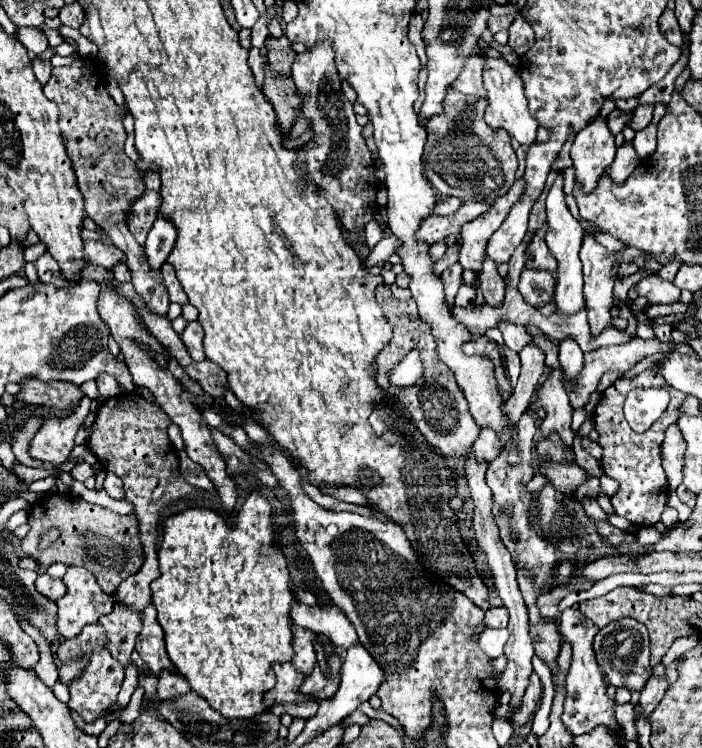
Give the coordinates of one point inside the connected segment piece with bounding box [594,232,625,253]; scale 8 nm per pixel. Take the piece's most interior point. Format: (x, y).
(613, 244)

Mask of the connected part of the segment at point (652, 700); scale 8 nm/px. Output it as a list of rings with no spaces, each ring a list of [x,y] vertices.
[[[657,664],[657,668],[653,668],[655,676],[653,680],[649,680],[641,690],[639,690],[639,702],[643,706],[643,716],[649,716],[649,712],[653,712],[653,708],[661,702],[661,696],[667,690],[667,682],[665,682],[665,668],[661,664]]]

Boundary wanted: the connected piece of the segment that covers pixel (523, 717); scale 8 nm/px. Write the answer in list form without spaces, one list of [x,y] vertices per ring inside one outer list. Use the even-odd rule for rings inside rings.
[[[533,672],[533,674],[531,674],[531,680],[529,680],[529,688],[527,688],[527,692],[525,692],[525,696],[523,696],[523,704],[521,704],[519,712],[517,712],[517,716],[513,718],[515,732],[517,732],[525,722],[531,720],[533,712],[535,712],[537,706],[539,706],[541,694],[543,694],[543,690],[541,690],[541,680],[539,680],[539,676]]]

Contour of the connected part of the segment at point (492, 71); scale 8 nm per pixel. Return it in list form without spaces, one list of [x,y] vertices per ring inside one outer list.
[[[487,56],[485,68],[483,68],[483,82],[487,90],[487,100],[489,100],[489,106],[485,110],[485,122],[489,122],[489,126],[493,128],[505,128],[511,136],[515,136],[519,144],[531,144],[535,140],[535,132],[539,124],[537,120],[533,120],[533,116],[529,116],[519,72],[505,58]]]

